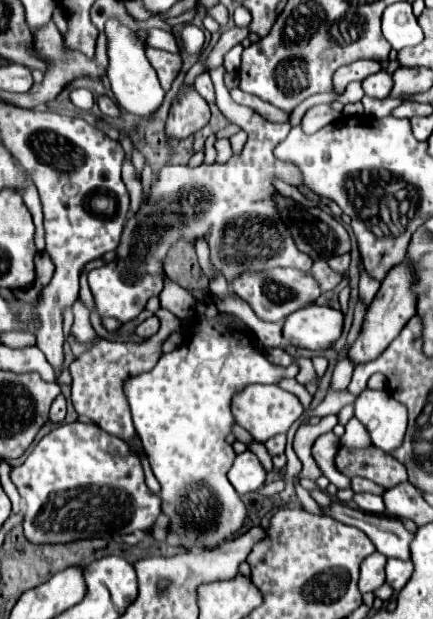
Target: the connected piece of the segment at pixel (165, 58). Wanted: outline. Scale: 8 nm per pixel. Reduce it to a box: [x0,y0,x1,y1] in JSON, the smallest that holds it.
[146,47,182,91]

